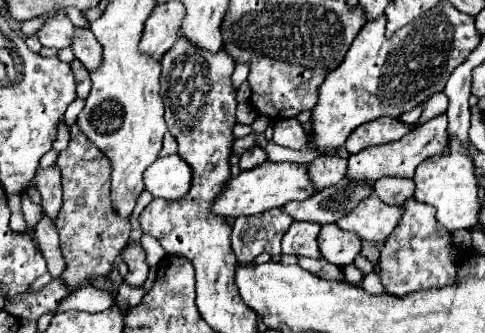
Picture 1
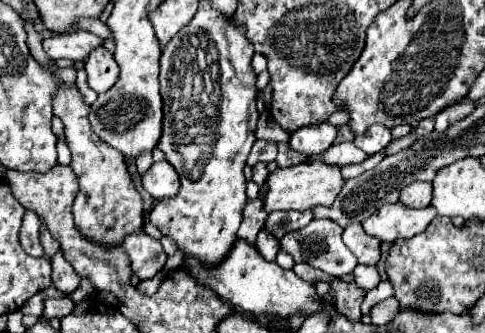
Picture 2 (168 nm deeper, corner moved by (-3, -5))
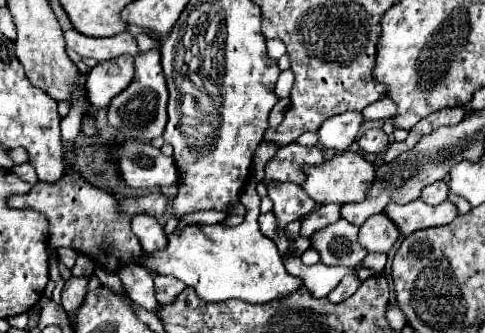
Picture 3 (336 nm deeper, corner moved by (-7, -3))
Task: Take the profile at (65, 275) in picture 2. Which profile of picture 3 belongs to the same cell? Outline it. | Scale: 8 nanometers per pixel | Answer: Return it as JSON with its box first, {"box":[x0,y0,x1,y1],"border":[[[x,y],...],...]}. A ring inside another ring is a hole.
{"box":[61,277,87,317],"border":[[[71,277],[61,291],[61,305],[67,313],[71,313],[71,317],[75,315],[75,311],[79,309],[79,305],[83,303],[83,297],[87,293],[87,277]]]}

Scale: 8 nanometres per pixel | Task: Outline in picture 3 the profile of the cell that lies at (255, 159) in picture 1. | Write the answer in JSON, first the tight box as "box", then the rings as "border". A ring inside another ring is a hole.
{"box":[265,181,315,229],"border":[[[269,181],[265,187],[267,195],[273,201],[273,213],[279,229],[285,229],[291,221],[299,219],[303,213],[311,213],[311,209],[315,207],[315,201],[311,201],[295,183]]]}

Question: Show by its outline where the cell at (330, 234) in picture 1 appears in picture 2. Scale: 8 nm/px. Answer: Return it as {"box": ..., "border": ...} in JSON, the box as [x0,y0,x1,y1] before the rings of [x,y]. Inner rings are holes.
{"box":[343,223,381,265],"border":[[[351,223],[343,231],[343,243],[351,249],[361,265],[377,265],[381,257],[381,241],[363,231],[361,223]]]}

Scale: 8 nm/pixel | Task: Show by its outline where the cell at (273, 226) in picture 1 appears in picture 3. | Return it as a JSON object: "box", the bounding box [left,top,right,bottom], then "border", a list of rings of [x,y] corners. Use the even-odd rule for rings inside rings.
{"box":[301,205,339,237],"border":[[[321,205],[321,207],[315,207],[307,217],[301,217],[301,233],[303,237],[311,237],[313,231],[317,229],[323,229],[325,225],[329,223],[335,223],[339,219],[339,205]]]}

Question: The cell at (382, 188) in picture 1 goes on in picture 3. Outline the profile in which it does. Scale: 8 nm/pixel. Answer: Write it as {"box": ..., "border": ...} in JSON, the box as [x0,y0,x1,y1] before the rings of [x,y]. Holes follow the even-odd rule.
{"box":[421,181,449,205],"border":[[[437,181],[437,183],[431,183],[427,185],[427,189],[423,189],[421,193],[421,199],[427,203],[427,205],[439,205],[447,199],[449,195],[449,187],[445,181]]]}

